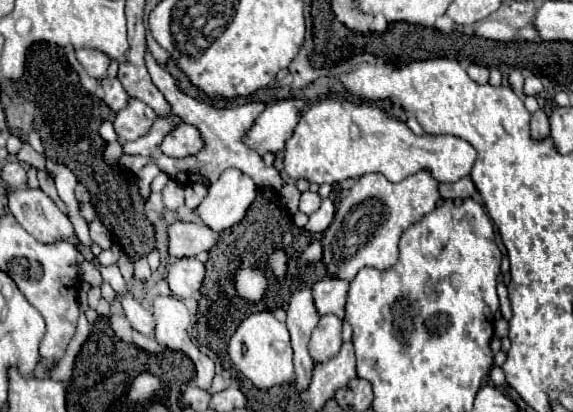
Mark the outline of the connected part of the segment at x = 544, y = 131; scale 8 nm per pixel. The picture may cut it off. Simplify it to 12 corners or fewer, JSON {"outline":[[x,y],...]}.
{"outline":[[540,109],[532,115],[530,135],[542,141],[550,135],[548,115]]}

